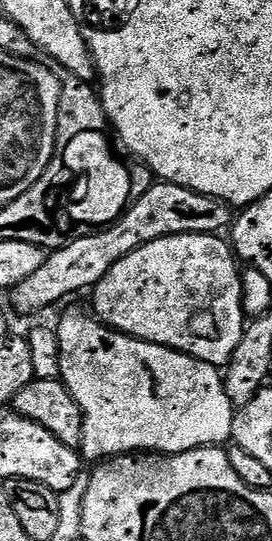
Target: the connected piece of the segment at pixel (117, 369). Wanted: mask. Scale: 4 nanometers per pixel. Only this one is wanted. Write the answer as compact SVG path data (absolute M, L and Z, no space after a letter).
M82 312L68 313L56 324L56 331L60 338L60 379L82 411L80 452L87 461L101 462L127 454L177 454L193 448L222 446L231 439L236 409L226 393L223 373L215 365L194 360L175 348L125 336Z

